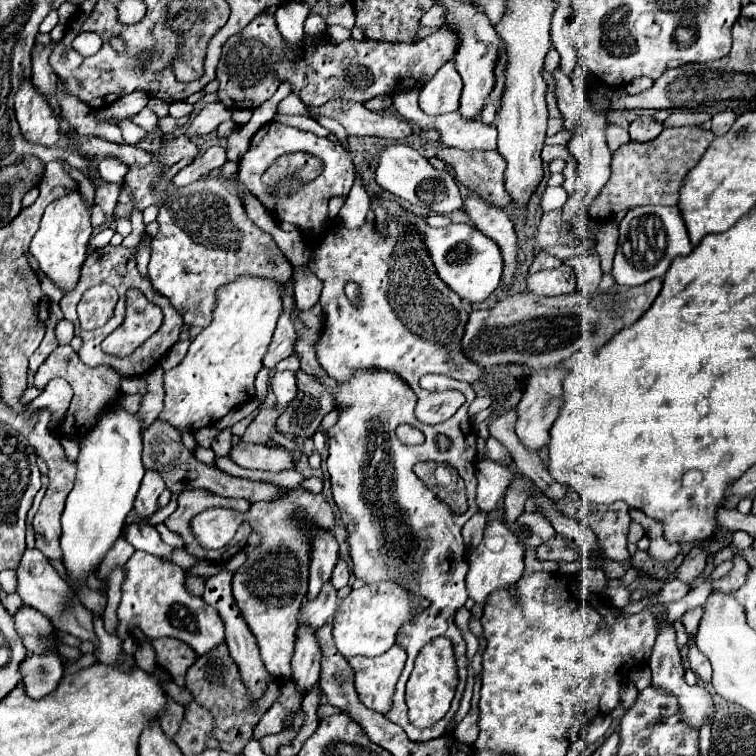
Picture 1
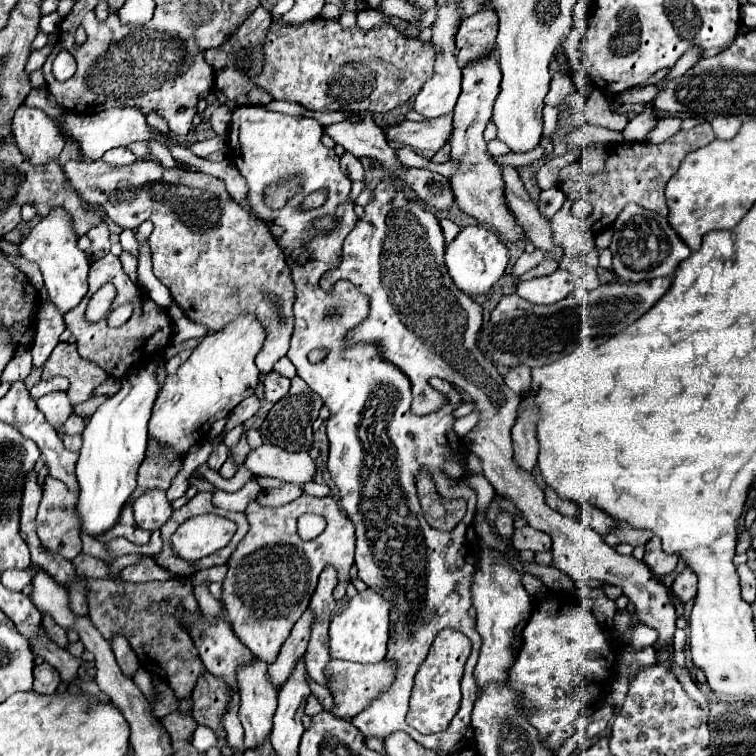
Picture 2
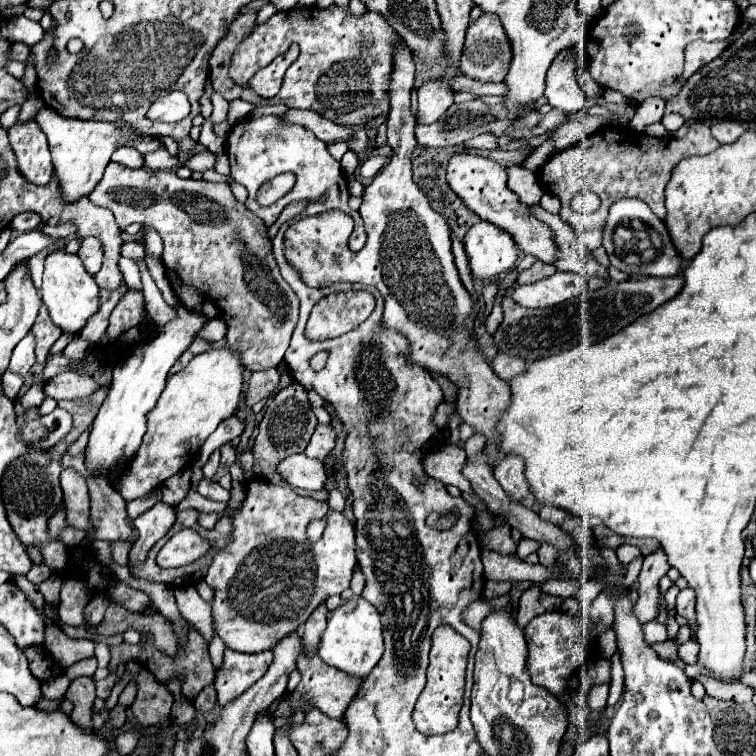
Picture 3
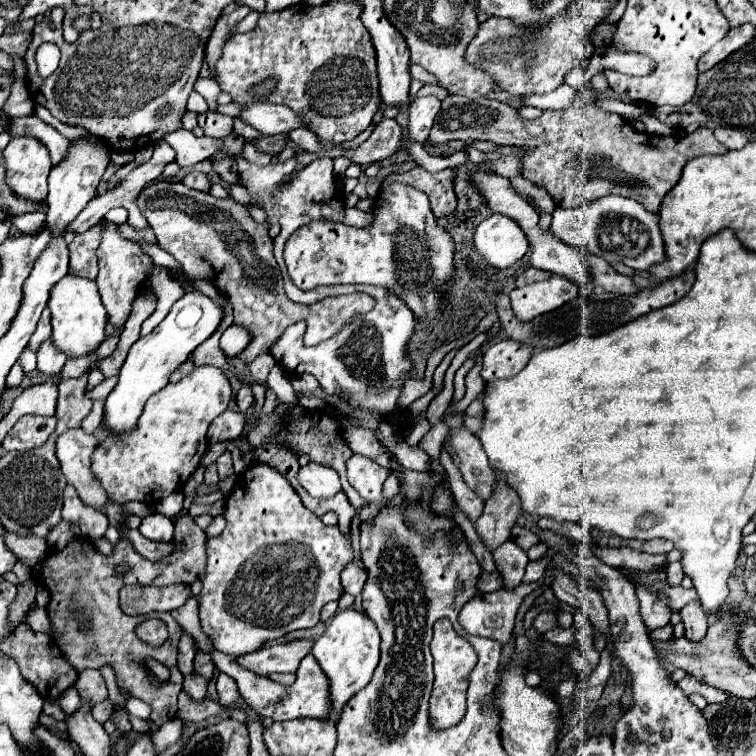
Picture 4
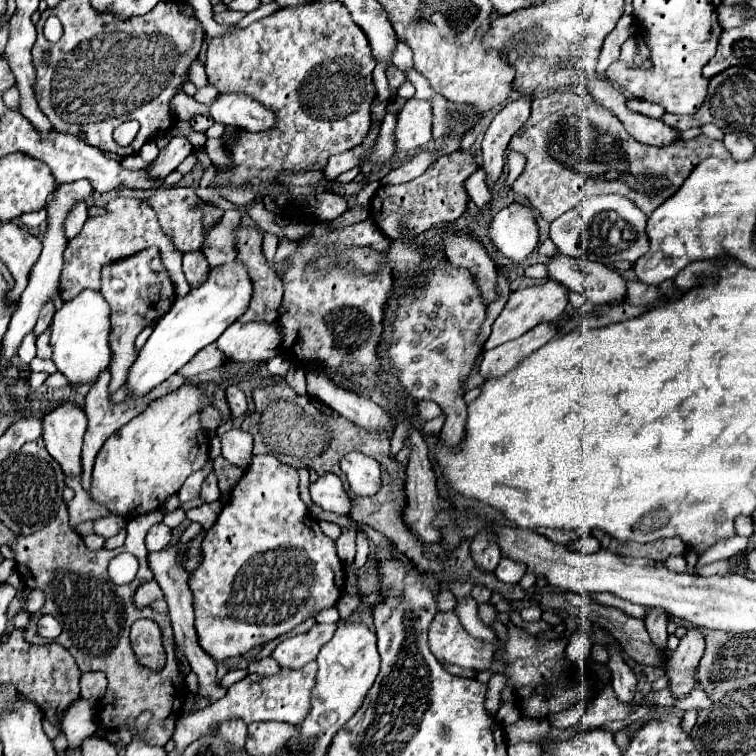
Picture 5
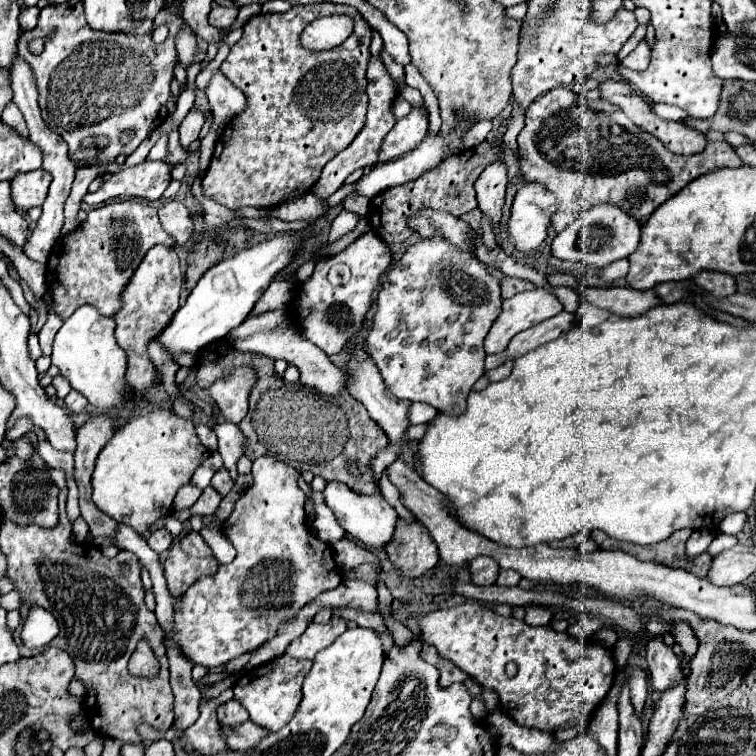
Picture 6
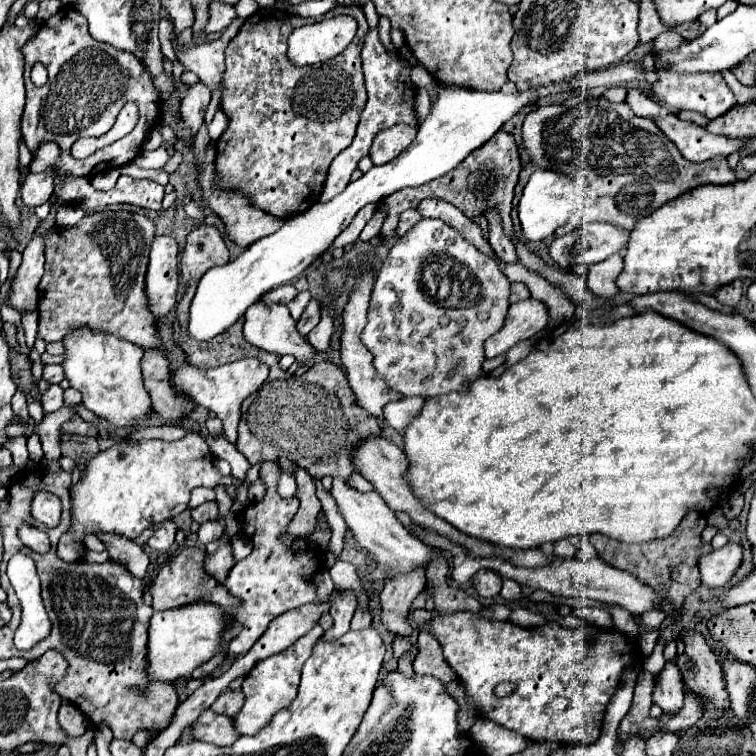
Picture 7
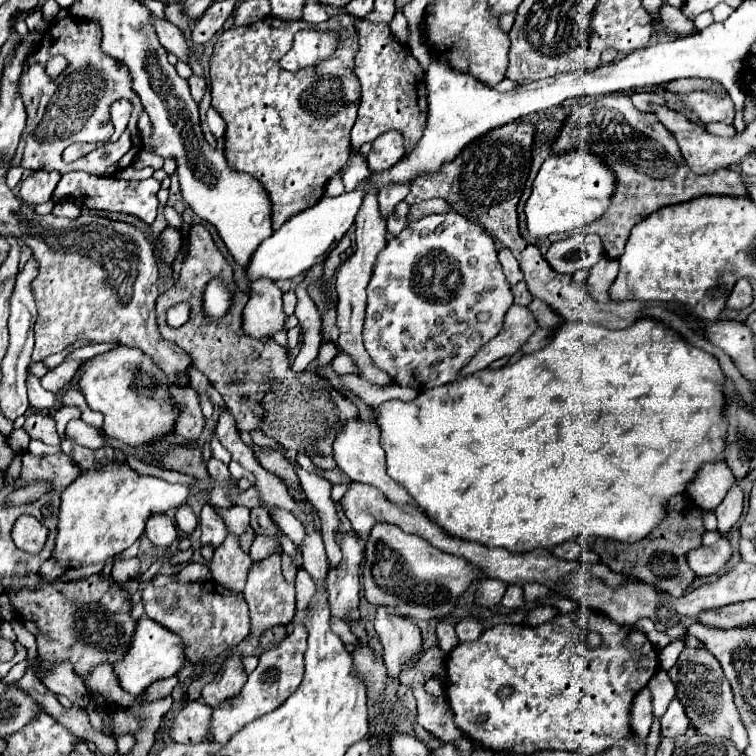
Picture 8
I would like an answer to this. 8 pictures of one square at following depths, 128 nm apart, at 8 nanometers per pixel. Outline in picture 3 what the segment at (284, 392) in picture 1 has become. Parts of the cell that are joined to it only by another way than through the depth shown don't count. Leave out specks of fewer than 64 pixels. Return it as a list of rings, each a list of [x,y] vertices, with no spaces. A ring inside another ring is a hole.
[[[268,368],[268,370],[254,372],[254,374],[250,376],[248,388],[246,388],[246,392],[244,392],[246,406],[252,408],[256,402],[260,402],[264,396],[268,396],[268,394],[278,386],[278,380],[280,380],[278,368]]]

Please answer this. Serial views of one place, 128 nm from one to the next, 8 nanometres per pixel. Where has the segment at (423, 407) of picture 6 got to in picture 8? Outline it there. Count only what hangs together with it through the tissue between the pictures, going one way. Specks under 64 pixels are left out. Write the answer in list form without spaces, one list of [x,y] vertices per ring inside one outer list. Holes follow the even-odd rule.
[[[340,376],[342,388],[350,390],[354,396],[358,396],[364,404],[370,408],[376,408],[382,400],[414,400],[418,392],[408,386],[400,386],[396,382],[390,382],[388,386],[380,386],[372,380],[360,378],[360,376]]]

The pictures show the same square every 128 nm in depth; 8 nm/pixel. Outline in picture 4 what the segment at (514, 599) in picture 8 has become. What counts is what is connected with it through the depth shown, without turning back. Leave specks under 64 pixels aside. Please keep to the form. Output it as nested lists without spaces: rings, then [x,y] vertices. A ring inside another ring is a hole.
[[[508,540],[506,544],[502,544],[502,548],[498,548],[498,552],[492,552],[492,556],[504,578],[504,588],[514,590],[522,582],[528,564],[526,552],[520,546],[516,546],[512,540]]]

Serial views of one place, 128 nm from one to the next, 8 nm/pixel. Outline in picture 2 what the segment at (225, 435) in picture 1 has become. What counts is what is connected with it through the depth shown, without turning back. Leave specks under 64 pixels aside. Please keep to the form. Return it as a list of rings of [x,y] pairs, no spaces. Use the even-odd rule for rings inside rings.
[[[220,442],[214,450],[212,450],[212,454],[210,454],[210,458],[208,458],[208,468],[212,468],[212,470],[220,470],[220,466],[226,462],[226,458],[228,458],[228,450],[226,450],[226,446]]]

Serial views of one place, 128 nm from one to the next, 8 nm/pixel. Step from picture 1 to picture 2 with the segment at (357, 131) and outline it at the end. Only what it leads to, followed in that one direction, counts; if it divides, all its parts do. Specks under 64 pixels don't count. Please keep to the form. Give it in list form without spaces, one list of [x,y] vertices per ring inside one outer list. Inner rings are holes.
[[[444,114],[440,118],[422,122],[402,120],[386,130],[388,142],[430,152],[438,152],[450,140],[450,134],[452,134],[452,114]]]

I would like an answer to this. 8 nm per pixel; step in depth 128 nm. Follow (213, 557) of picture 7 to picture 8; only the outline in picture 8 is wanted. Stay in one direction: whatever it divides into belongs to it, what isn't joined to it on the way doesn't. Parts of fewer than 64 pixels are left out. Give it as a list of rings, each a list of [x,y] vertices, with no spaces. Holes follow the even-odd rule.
[[[228,534],[222,548],[214,552],[214,558],[208,566],[218,584],[230,588],[232,592],[242,592],[246,586],[248,572],[252,568],[252,558],[240,548],[238,540]]]

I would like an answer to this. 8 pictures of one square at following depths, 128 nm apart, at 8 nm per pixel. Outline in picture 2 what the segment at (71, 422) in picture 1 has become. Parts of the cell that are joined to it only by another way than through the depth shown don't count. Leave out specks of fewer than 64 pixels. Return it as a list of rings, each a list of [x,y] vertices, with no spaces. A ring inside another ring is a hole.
[[[60,342],[44,364],[42,378],[48,380],[54,376],[66,376],[70,380],[68,398],[74,406],[86,402],[92,396],[92,390],[108,378],[98,364],[80,358],[76,346],[68,342]]]

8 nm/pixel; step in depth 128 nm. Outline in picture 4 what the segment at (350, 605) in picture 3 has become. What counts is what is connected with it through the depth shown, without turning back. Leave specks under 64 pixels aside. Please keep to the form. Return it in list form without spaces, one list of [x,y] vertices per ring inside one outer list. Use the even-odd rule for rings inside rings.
[[[348,608],[338,612],[326,624],[326,632],[316,640],[312,654],[330,682],[330,714],[324,720],[334,720],[336,716],[340,716],[348,700],[372,680],[372,674],[380,660],[380,636],[374,628],[374,622],[364,616],[364,612]]]

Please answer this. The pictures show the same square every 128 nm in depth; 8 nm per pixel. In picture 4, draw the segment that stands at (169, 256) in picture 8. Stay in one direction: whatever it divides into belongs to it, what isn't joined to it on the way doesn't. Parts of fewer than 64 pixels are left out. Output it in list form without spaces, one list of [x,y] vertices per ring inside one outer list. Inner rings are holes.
[[[104,222],[102,244],[98,248],[98,260],[100,260],[100,272],[98,272],[96,284],[100,288],[102,302],[108,310],[108,320],[112,324],[124,324],[132,312],[132,302],[142,290],[146,290],[146,282],[148,282],[154,262],[142,250],[140,244],[130,244],[128,240],[122,240],[122,236],[118,236],[118,226],[112,222]],[[118,376],[106,378],[106,380],[104,380],[102,384],[98,384],[94,390],[86,392],[86,396],[88,396],[88,398],[92,398],[92,400],[106,400],[106,396],[108,396],[108,394],[114,390],[116,382],[118,382]]]

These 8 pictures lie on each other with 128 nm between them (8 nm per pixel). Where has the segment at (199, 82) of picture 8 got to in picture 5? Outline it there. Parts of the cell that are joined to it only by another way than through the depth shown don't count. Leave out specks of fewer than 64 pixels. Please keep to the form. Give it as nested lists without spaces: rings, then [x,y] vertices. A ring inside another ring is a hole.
[[[174,136],[170,140],[170,144],[160,150],[160,156],[152,162],[152,166],[148,168],[148,172],[158,172],[158,176],[168,176],[170,172],[174,172],[178,168],[178,164],[192,154],[192,144],[188,142],[188,138],[184,136]]]

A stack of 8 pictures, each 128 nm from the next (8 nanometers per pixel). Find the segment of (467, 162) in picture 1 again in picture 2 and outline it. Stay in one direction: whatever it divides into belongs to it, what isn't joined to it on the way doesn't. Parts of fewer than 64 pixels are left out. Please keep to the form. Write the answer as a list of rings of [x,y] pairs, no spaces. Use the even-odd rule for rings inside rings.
[[[502,166],[502,174],[504,174],[504,182],[506,182],[506,202],[510,206],[510,210],[514,212],[516,220],[526,228],[528,232],[528,240],[550,254],[552,260],[556,260],[560,264],[564,250],[562,246],[554,244],[552,240],[552,226],[550,226],[550,218],[542,216],[538,212],[538,206],[534,200],[530,200],[518,172],[514,166]]]

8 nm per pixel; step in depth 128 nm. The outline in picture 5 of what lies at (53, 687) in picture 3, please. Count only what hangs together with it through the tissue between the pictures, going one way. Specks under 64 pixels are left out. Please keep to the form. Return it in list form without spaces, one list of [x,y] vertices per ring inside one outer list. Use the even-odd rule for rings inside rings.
[[[76,700],[62,718],[62,732],[66,734],[68,748],[80,748],[86,738],[90,738],[98,730],[94,702]]]

